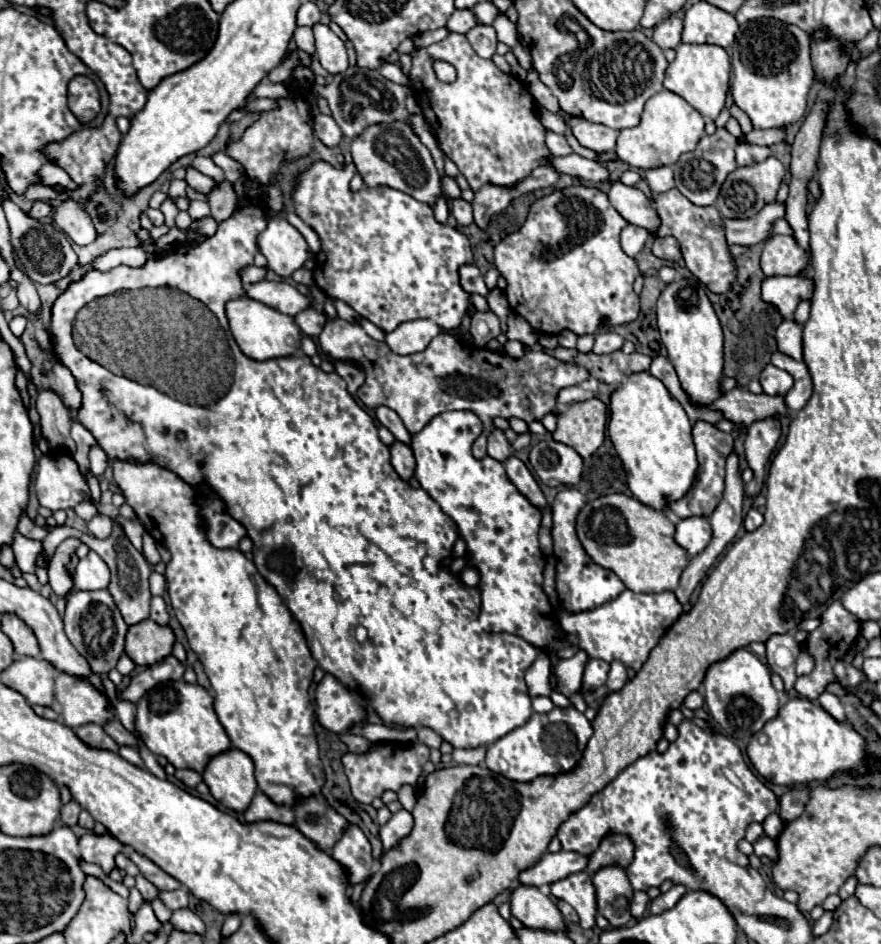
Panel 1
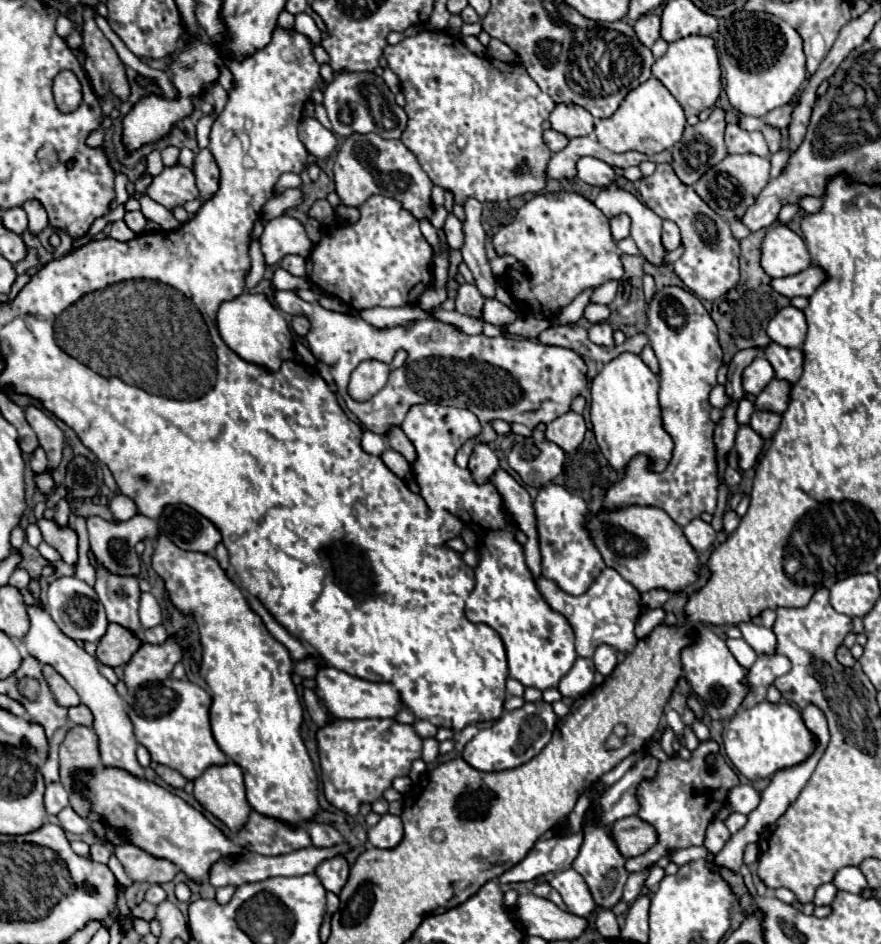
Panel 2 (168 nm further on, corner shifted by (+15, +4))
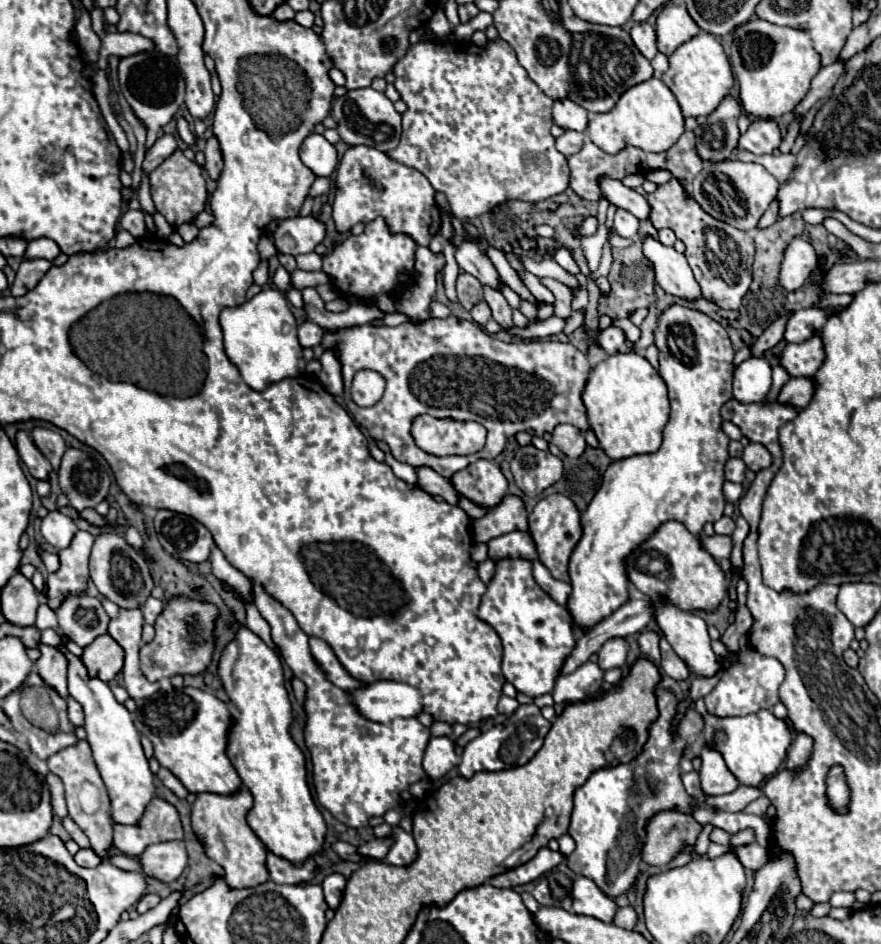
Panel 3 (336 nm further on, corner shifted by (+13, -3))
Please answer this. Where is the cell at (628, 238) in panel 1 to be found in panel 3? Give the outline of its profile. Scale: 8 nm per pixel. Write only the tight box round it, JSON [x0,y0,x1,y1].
[614,210,638,238]

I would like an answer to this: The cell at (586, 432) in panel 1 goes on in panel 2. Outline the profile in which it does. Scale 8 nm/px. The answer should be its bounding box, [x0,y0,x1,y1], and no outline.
[546,411,586,451]

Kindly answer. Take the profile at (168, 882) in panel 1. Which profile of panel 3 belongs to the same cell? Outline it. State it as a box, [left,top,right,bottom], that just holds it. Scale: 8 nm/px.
[138,840,188,884]

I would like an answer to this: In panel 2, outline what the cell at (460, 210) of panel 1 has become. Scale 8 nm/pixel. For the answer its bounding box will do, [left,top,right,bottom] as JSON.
[444,215,464,251]

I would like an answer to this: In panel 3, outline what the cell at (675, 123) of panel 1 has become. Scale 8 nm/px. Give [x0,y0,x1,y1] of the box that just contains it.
[586,78,684,154]

